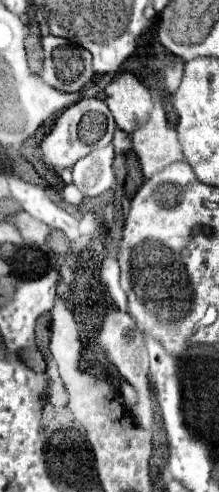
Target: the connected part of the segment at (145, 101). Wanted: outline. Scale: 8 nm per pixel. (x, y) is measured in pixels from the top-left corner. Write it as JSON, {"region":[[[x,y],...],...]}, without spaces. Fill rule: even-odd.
{"region":[[[120,72],[106,88],[106,104],[114,114],[118,128],[132,132],[138,124],[146,122],[146,114],[152,108],[152,96],[130,72]]]}

